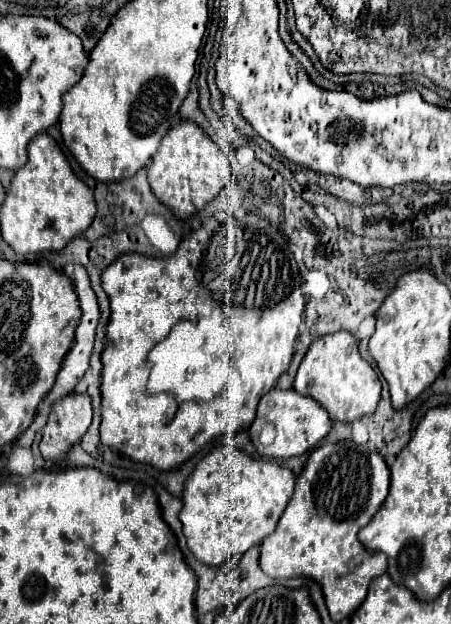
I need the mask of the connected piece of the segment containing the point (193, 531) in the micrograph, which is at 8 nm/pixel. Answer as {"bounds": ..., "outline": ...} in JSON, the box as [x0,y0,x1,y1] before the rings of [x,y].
{"bounds":[179,445,295,565],"outline":[[[231,445],[205,455],[183,489],[179,519],[191,553],[205,565],[237,563],[247,549],[275,531],[295,487],[295,475],[275,461],[249,459]]]}

